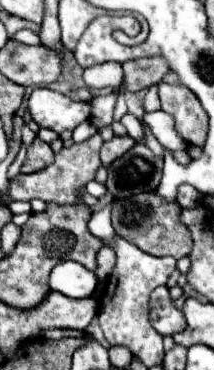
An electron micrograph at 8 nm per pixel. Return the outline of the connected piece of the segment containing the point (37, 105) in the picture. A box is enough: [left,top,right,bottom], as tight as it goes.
[29,88,91,134]

